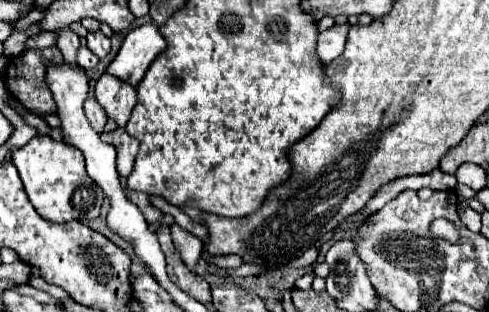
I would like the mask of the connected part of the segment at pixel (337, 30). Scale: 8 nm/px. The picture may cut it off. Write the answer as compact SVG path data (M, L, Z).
M334 25L326 31L322 31L318 35L318 45L316 45L316 55L318 59L328 65L330 61L334 61L342 51L344 51L344 43L346 43L346 35L348 35L348 25Z

